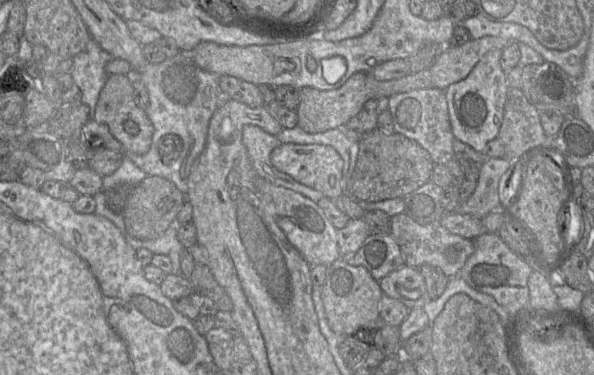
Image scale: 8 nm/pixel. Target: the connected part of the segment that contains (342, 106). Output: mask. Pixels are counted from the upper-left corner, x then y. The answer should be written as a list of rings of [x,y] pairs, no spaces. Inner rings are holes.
[[[429,69],[386,81],[375,79],[370,72],[356,72],[337,89],[317,90],[303,87],[299,90],[299,104],[296,109],[297,126],[307,133],[320,133],[329,129],[344,128],[348,120],[357,116],[364,103],[370,99],[379,100],[383,97],[389,98],[394,94],[431,87],[432,81]]]

